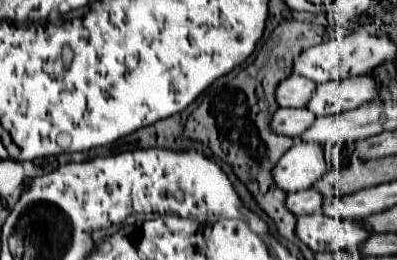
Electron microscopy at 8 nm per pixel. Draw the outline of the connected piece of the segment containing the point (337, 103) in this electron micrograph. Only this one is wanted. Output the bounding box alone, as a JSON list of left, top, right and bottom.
[306,74,380,116]

